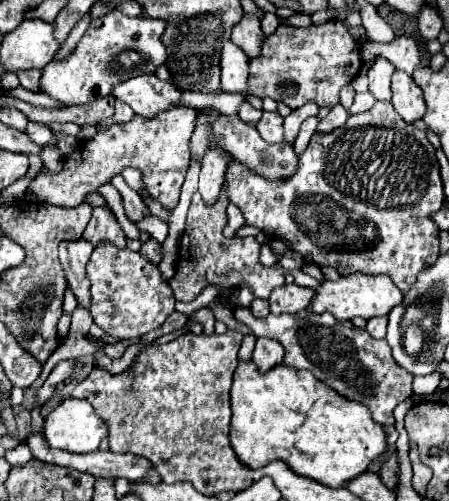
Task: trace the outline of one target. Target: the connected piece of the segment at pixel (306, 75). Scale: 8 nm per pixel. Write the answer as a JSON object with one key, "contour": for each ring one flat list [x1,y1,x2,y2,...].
{"contour":[[328,20,322,26,312,24,308,28,280,24,272,36,264,38,260,56,248,60,248,94,258,98,268,96,290,108,298,108,308,100,332,108,340,102,340,88,358,74,360,64,360,44,348,34,342,22]]}

